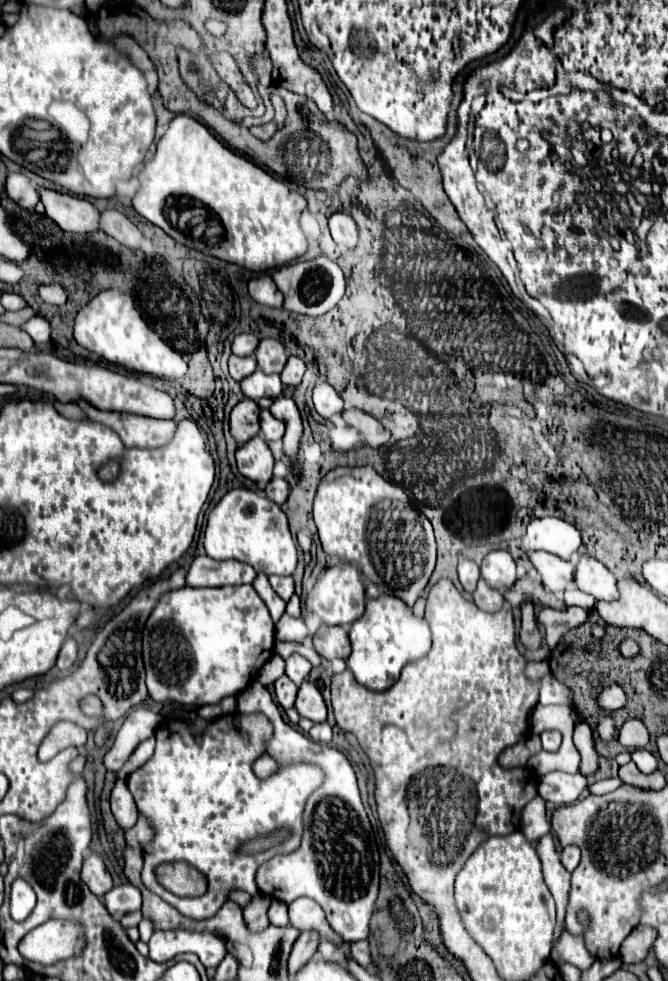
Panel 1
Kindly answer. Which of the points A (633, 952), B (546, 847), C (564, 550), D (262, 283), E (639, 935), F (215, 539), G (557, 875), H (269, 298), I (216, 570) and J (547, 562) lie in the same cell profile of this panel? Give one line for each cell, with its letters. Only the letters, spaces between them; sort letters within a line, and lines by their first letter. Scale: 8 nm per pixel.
A E
B G
C
D H
F
I
J

